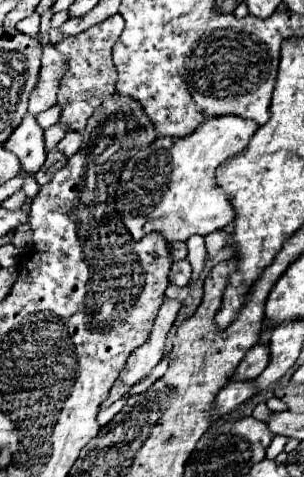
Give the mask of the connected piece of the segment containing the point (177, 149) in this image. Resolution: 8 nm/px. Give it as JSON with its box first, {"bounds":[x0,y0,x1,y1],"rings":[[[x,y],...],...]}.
{"bounds":[116,115,258,243],"rings":[[[222,115],[204,119],[202,125],[182,139],[156,139],[132,157],[120,175],[116,209],[122,223],[140,241],[146,233],[160,233],[168,243],[188,241],[192,235],[210,235],[234,221],[234,209],[216,187],[214,171],[218,165],[246,149],[258,125],[250,119]]]}

